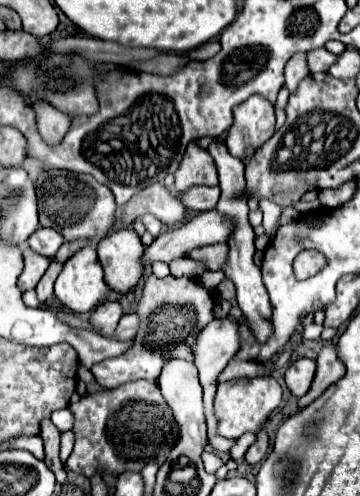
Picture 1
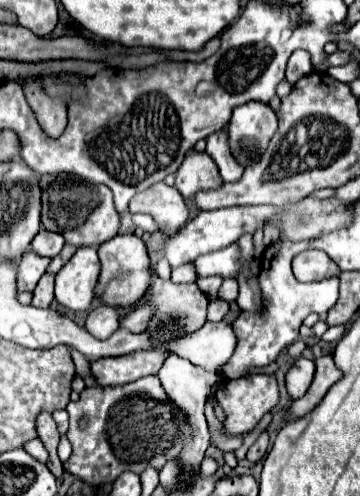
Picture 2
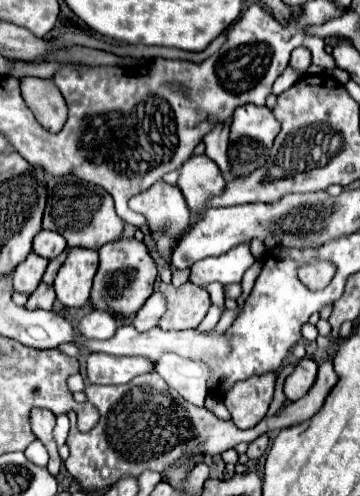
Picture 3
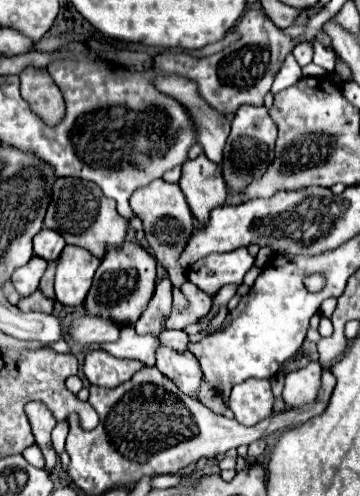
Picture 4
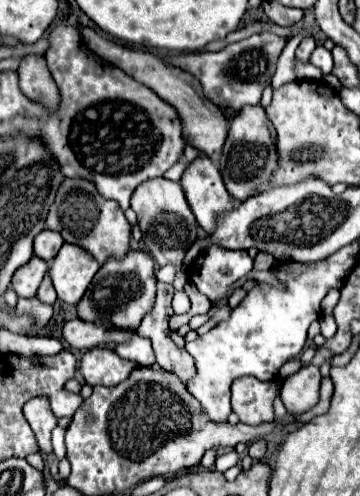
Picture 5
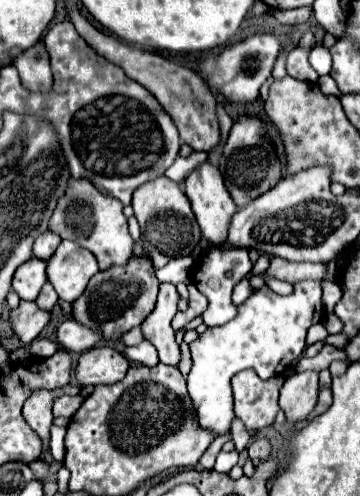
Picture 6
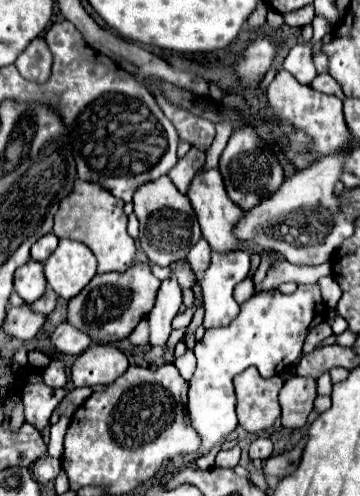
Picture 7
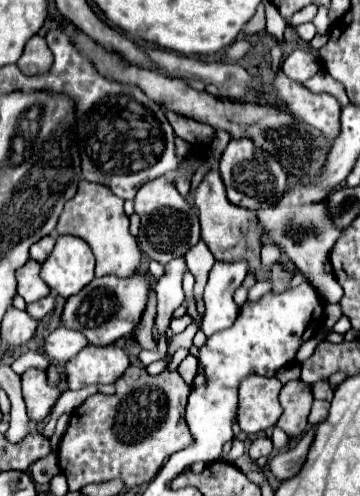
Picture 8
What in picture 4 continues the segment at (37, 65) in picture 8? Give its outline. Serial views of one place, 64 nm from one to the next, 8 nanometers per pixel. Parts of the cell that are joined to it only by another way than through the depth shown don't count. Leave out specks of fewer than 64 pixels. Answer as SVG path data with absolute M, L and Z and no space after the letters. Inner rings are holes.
M28 66L20 72L20 92L22 98L32 106L32 110L46 122L56 126L66 112L62 92L54 84L46 68Z

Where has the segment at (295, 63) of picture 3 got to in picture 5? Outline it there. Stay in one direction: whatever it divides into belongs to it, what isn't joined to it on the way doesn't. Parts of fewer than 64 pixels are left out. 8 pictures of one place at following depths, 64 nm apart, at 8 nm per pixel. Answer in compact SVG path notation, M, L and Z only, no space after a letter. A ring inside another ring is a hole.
M306 36L306 38L302 38L302 42L300 42L300 46L298 46L298 50L296 50L296 56L300 58L300 60L308 60L310 58L310 54L312 54L312 50L316 48L316 42L314 42L314 38L312 36Z

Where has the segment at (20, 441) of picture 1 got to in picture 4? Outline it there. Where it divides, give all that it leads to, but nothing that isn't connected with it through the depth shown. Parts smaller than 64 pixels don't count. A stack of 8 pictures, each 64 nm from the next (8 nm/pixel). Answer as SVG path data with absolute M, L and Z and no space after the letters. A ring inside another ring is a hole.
M36 444L30 446L30 448L24 452L24 456L26 456L26 460L28 460L32 466L44 468L44 456L42 456L42 452L40 452L40 448L38 448Z

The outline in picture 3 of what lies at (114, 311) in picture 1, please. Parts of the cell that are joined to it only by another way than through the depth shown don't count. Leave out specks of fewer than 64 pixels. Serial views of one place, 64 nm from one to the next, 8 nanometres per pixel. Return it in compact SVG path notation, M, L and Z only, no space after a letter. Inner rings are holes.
M92 310L80 320L76 330L80 332L80 336L88 340L108 340L116 334L116 328L118 328L118 322L112 312Z

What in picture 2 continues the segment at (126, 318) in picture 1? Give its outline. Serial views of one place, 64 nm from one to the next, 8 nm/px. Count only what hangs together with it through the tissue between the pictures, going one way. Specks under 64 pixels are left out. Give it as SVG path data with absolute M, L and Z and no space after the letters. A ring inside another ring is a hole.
M140 304L132 312L128 312L122 320L122 328L128 328L132 332L144 332L152 320L152 314L156 314L156 304Z

